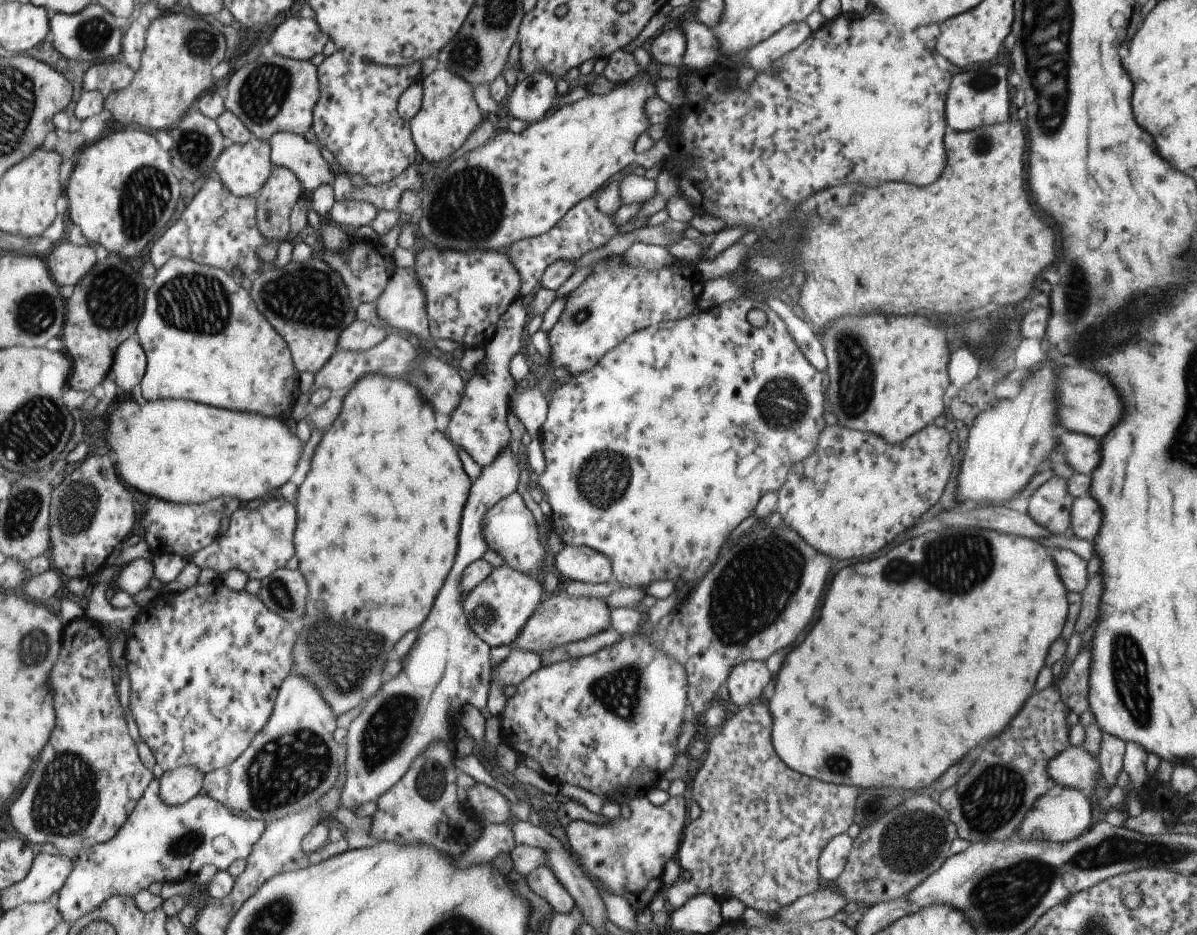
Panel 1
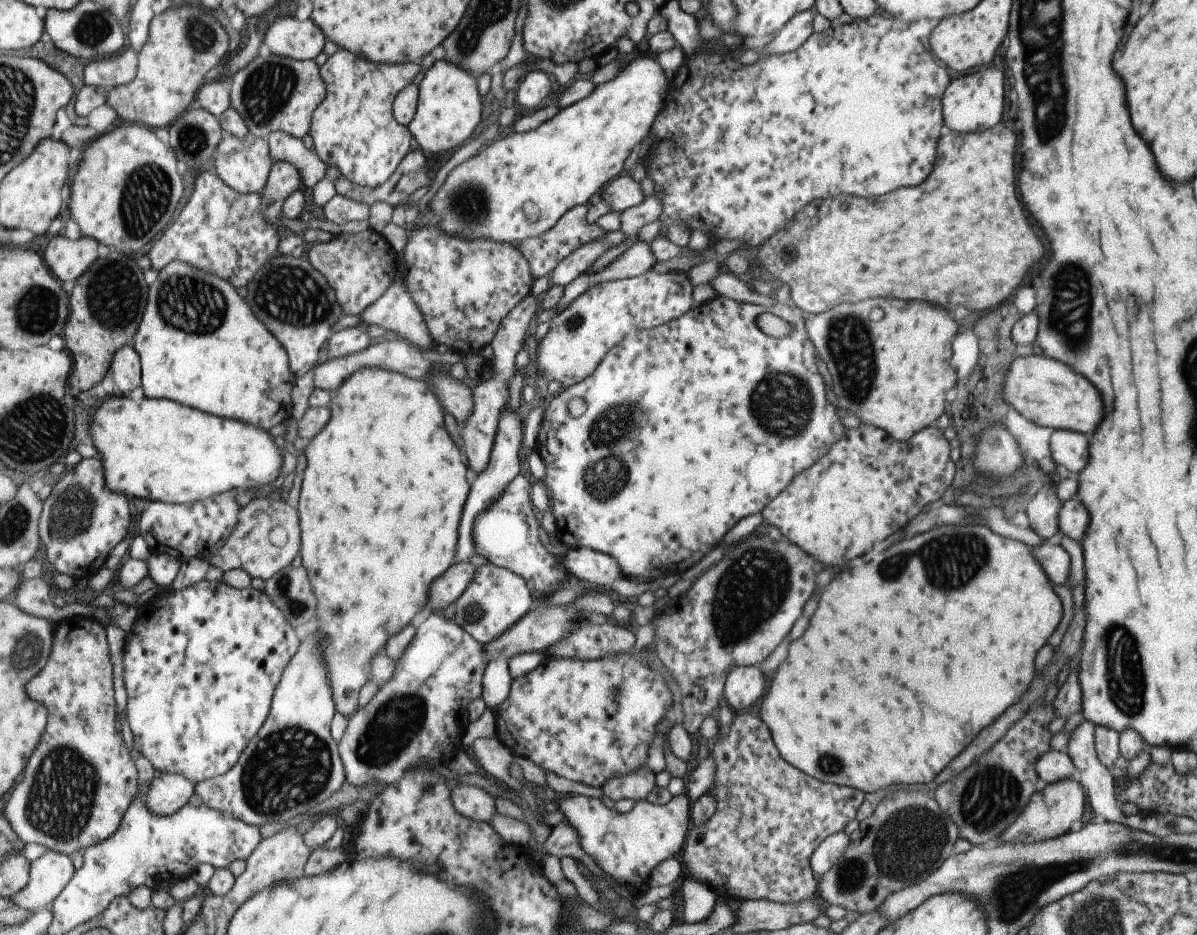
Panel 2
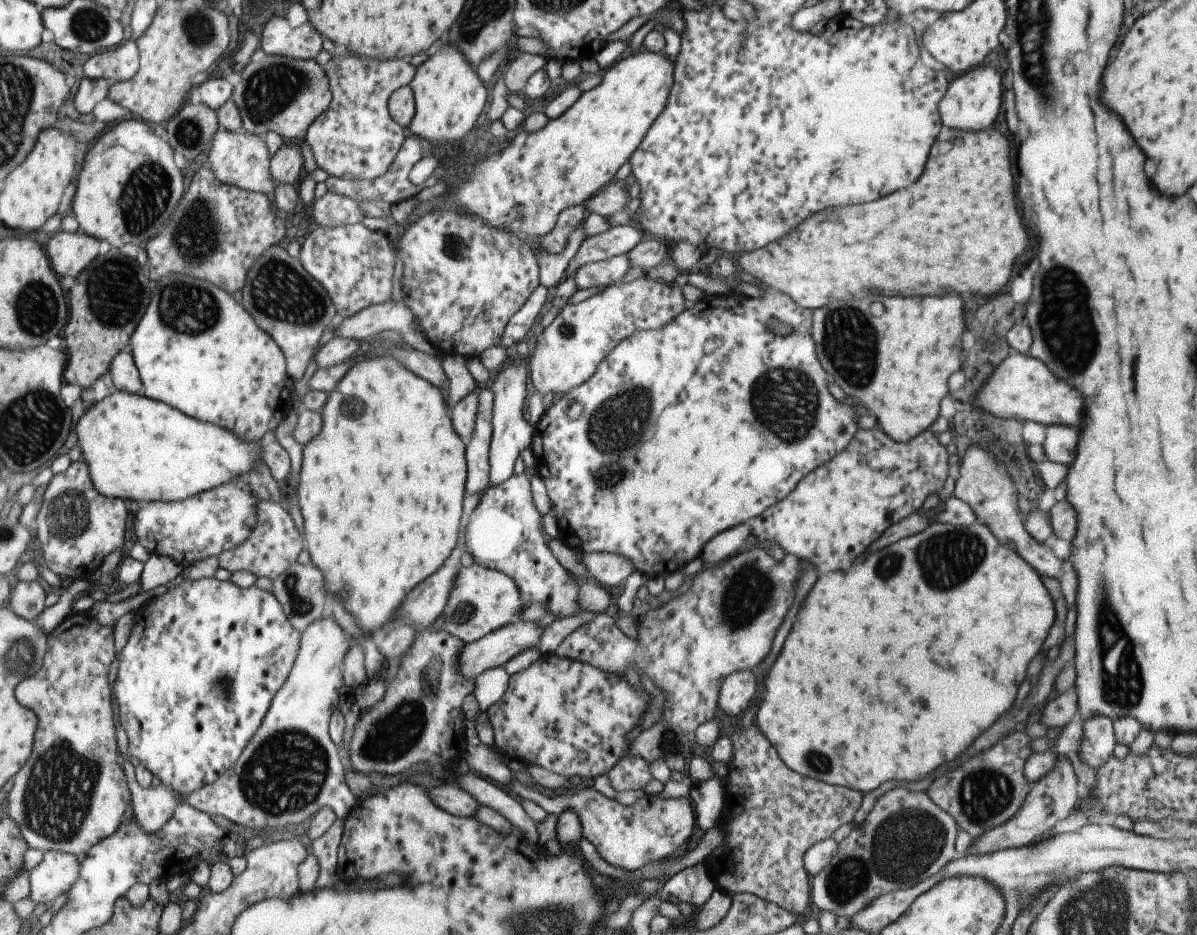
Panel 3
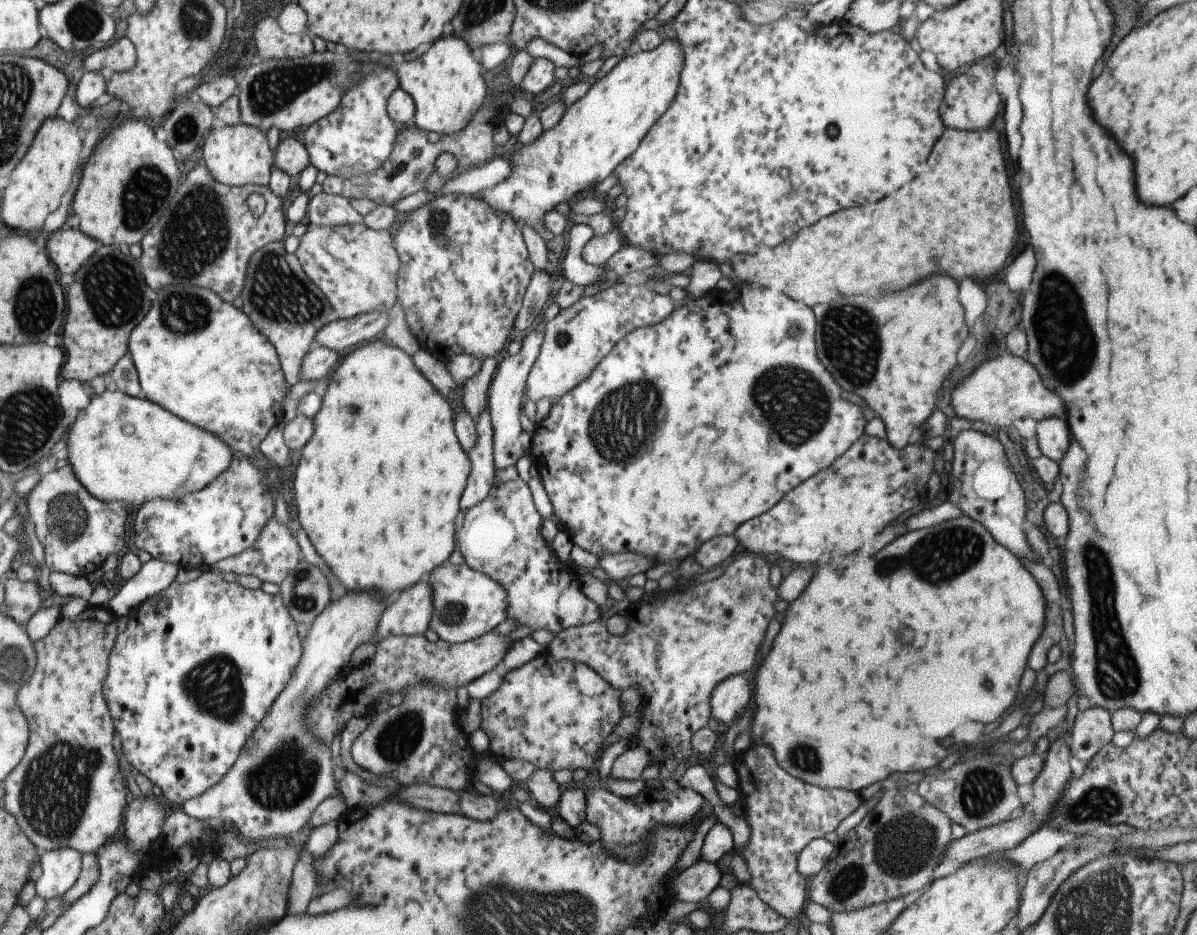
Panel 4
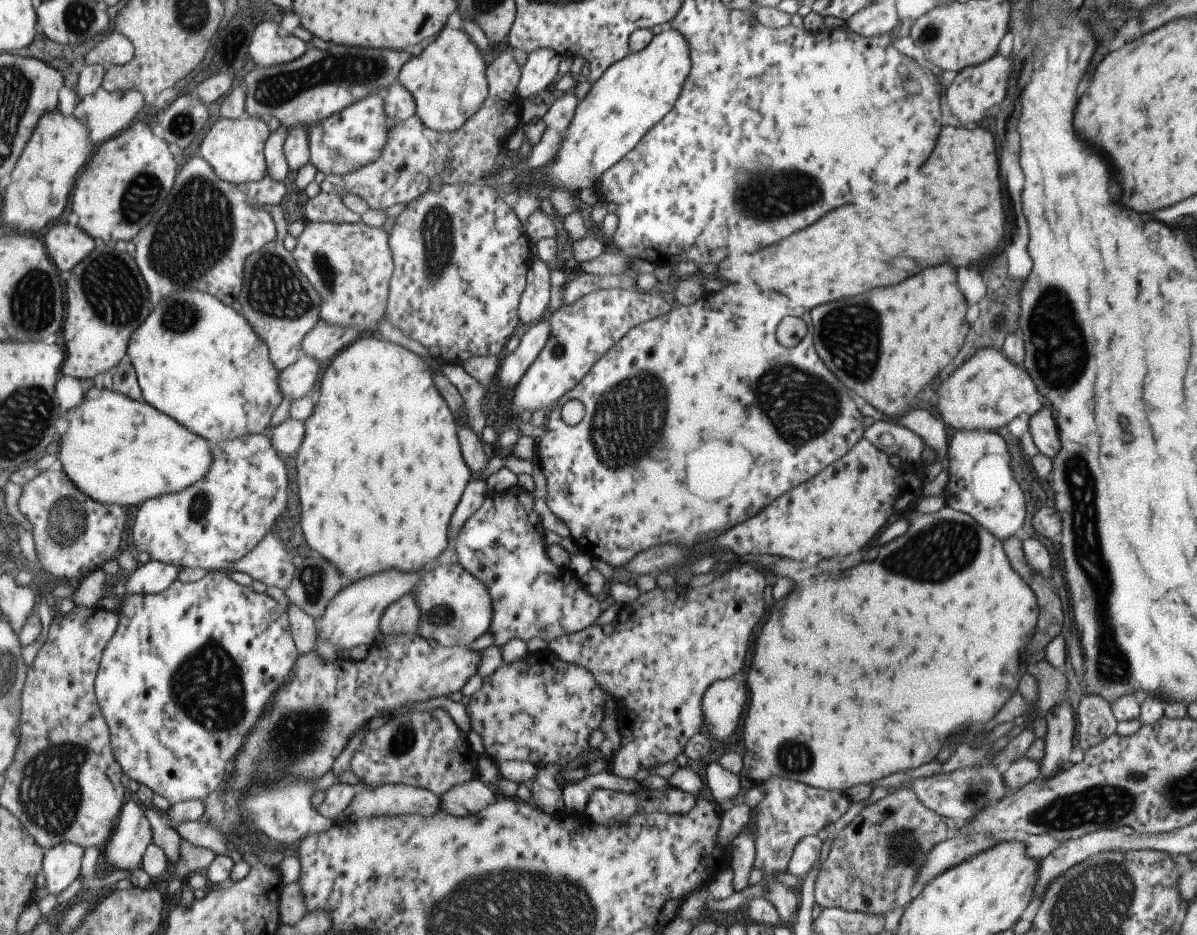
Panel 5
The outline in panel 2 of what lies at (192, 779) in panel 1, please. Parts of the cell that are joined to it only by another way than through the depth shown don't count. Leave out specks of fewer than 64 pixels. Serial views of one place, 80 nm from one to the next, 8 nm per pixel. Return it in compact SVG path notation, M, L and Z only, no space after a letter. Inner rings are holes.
M180 774L163 775L146 789L146 803L155 814L168 817L194 801L196 786Z

